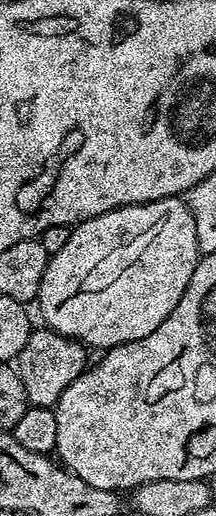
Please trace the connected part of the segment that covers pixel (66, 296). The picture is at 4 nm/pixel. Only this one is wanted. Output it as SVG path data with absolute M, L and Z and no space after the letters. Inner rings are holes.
M185 198L152 199L148 203L132 203L125 207L116 207L113 211L105 211L102 215L93 215L91 219L81 220L71 230L68 241L62 246L60 253L52 255L46 263L44 277L40 281L36 306L42 310L42 315L46 318L45 326L49 330L56 331L60 335L67 335L70 339L76 339L90 349L93 347L102 347L101 349L118 347L122 343L131 343L140 337L148 337L148 333L155 331L170 316L172 309L178 304L180 297L190 284L190 278L198 268L199 258L196 225L190 208L186 206Z

